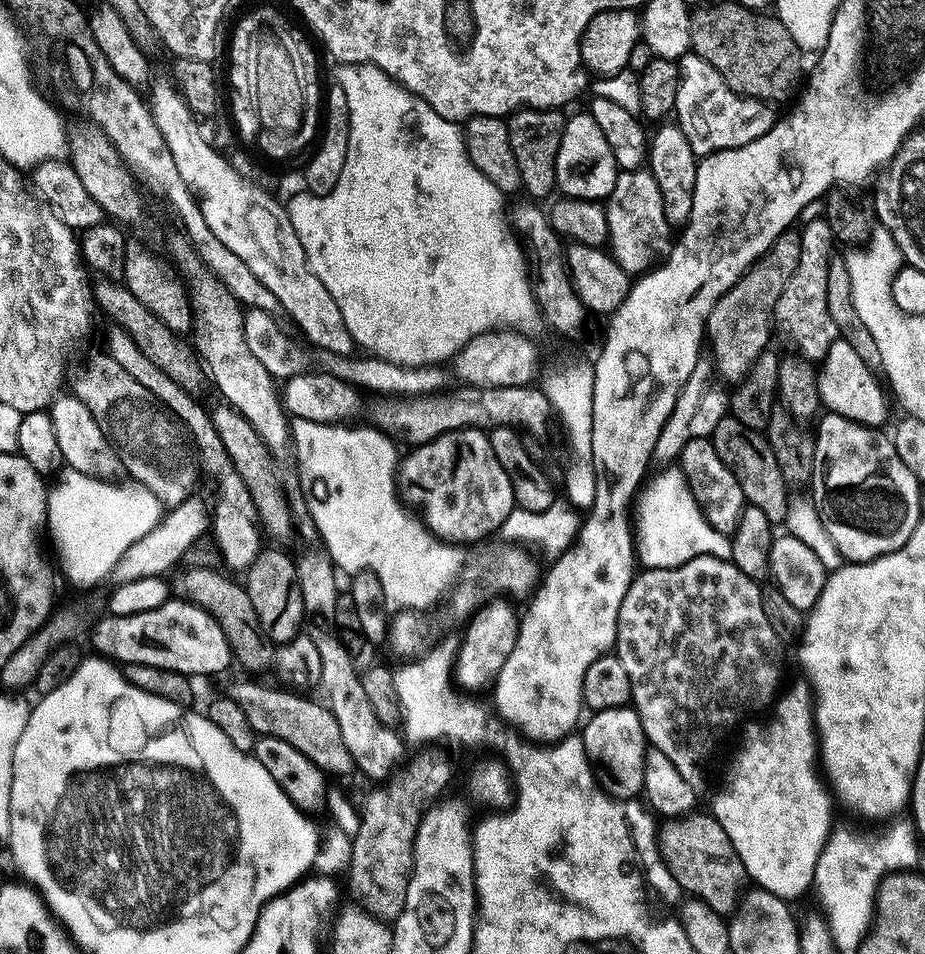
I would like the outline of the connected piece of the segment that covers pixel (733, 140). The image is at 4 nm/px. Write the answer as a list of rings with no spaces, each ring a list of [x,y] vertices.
[[[685,54],[679,57],[678,63],[680,85],[674,103],[674,120],[698,158],[727,148],[746,146],[746,142],[762,138],[762,134],[772,128],[774,115],[772,116],[771,110],[767,108],[768,104],[763,99],[749,98],[735,92],[720,76],[719,70],[707,64],[698,55]]]

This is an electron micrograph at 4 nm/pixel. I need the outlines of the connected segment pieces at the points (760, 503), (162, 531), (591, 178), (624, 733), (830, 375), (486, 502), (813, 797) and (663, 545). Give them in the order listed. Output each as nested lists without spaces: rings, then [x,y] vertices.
[[[729,414],[722,418],[722,422],[718,422],[718,426],[714,426],[710,443],[714,446],[718,458],[722,458],[722,462],[734,474],[745,501],[758,506],[758,510],[766,514],[773,526],[783,525],[790,487],[788,488],[787,482],[784,481],[784,472],[780,469],[779,458],[776,457],[777,449],[769,443],[768,436],[763,431],[742,426],[738,418]]]
[[[190,499],[185,504],[180,504],[174,509],[169,509],[160,523],[153,529],[143,533],[129,543],[122,558],[116,563],[111,573],[111,579],[117,583],[142,579],[142,577],[160,576],[174,562],[178,561],[186,550],[209,529],[210,518],[208,508],[197,503],[197,499]]]
[[[584,110],[577,116],[569,115],[564,121],[564,131],[558,137],[560,149],[556,152],[556,188],[564,196],[576,196],[579,200],[607,201],[614,190],[618,175],[616,157],[612,153],[606,134],[591,111]]]
[[[625,706],[602,710],[589,717],[582,743],[597,784],[615,800],[635,801],[636,795],[646,788],[644,782],[646,737],[640,725],[639,714],[635,707]]]
[[[837,338],[818,364],[816,381],[821,405],[829,413],[857,420],[860,424],[883,425],[886,416],[884,396],[874,376],[873,369],[868,368],[866,362],[862,362],[862,358],[858,358],[854,346],[850,346],[850,342]]]
[[[455,428],[409,452],[395,473],[398,496],[405,505],[420,508],[423,525],[437,541],[463,546],[487,541],[516,508],[510,478],[490,447],[485,429]]]
[[[785,691],[785,692],[784,692],[784,693],[783,693],[783,695],[781,695],[781,696],[780,696],[780,697],[779,697],[779,699],[777,699],[777,701],[776,701],[776,703],[775,703],[775,705],[774,705],[774,713],[775,713],[775,712],[776,712],[776,714],[777,714],[777,716],[776,716],[776,720],[774,720],[774,721],[772,721],[772,722],[771,722],[771,723],[770,723],[770,724],[769,724],[769,726],[768,726],[768,729],[766,729],[766,730],[765,730],[765,732],[764,732],[764,740],[748,740],[748,741],[746,741],[746,742],[745,742],[745,744],[744,744],[744,749],[742,749],[742,750],[741,750],[741,752],[740,752],[740,754],[739,754],[739,756],[738,756],[738,758],[737,758],[737,760],[736,760],[736,769],[734,769],[734,770],[733,770],[733,772],[732,772],[732,777],[730,777],[730,778],[729,778],[729,780],[728,780],[728,785],[726,785],[726,786],[725,786],[725,788],[724,788],[724,789],[722,789],[722,790],[721,790],[721,792],[720,792],[720,793],[718,793],[718,794],[717,794],[717,796],[716,796],[716,801],[714,801],[714,802],[713,802],[713,804],[712,804],[712,808],[711,808],[711,807],[710,807],[710,812],[711,812],[711,815],[713,815],[713,816],[715,816],[715,818],[716,818],[716,821],[717,821],[717,822],[719,822],[719,824],[720,824],[720,825],[721,825],[721,826],[722,826],[722,830],[726,830],[726,834],[727,834],[727,835],[728,835],[728,837],[729,837],[729,838],[730,838],[730,842],[731,842],[731,843],[732,843],[732,845],[733,845],[733,846],[734,846],[734,850],[735,850],[735,851],[736,851],[736,853],[737,853],[737,854],[738,854],[738,858],[739,858],[739,859],[740,859],[740,861],[741,861],[741,862],[743,862],[743,863],[744,863],[744,871],[745,871],[745,873],[747,873],[747,875],[748,875],[748,876],[750,876],[750,875],[752,875],[752,876],[753,876],[753,878],[754,878],[754,879],[756,879],[756,881],[755,881],[755,883],[756,883],[756,884],[757,884],[757,885],[759,885],[759,887],[762,887],[762,888],[765,888],[765,889],[767,889],[767,891],[768,891],[768,892],[772,892],[772,893],[774,893],[774,895],[775,895],[775,896],[778,896],[778,897],[780,897],[780,899],[781,899],[781,900],[783,900],[783,901],[785,901],[785,902],[792,902],[792,899],[794,899],[794,898],[795,898],[795,896],[796,896],[796,895],[798,895],[798,894],[799,894],[799,892],[800,892],[800,891],[802,891],[802,890],[803,890],[803,888],[804,888],[804,887],[806,887],[806,886],[807,886],[807,887],[809,887],[809,885],[811,885],[811,884],[812,884],[812,871],[813,871],[813,870],[815,870],[815,869],[816,869],[816,862],[817,862],[817,860],[818,860],[818,858],[819,858],[819,857],[820,857],[820,851],[821,851],[821,849],[823,849],[823,848],[824,848],[824,844],[825,844],[825,843],[826,843],[826,842],[827,842],[827,840],[828,840],[828,833],[829,833],[829,831],[830,831],[830,825],[828,825],[828,823],[830,823],[830,822],[831,822],[831,820],[832,820],[832,812],[831,812],[831,810],[830,810],[830,809],[828,809],[828,796],[829,796],[829,793],[828,793],[828,792],[827,792],[827,791],[826,791],[826,788],[825,788],[825,785],[824,785],[824,784],[823,784],[823,783],[822,783],[822,780],[821,780],[821,784],[822,784],[822,785],[820,785],[820,780],[819,780],[819,778],[818,778],[818,777],[816,777],[816,768],[815,768],[815,766],[814,766],[814,765],[812,765],[812,763],[814,763],[814,762],[815,762],[815,763],[817,763],[817,760],[818,760],[818,737],[817,737],[817,735],[816,735],[816,733],[815,733],[815,731],[814,731],[814,704],[813,704],[813,701],[812,701],[812,700],[811,700],[811,699],[810,699],[810,696],[809,696],[809,693],[808,693],[808,692],[807,692],[807,691],[804,691],[804,692],[805,692],[805,693],[804,693],[804,692],[800,692],[800,693],[798,693],[798,694],[797,694],[797,696],[795,696],[795,694],[794,694],[794,693],[792,693],[792,692],[788,692],[788,693],[787,693],[787,692],[788,692],[788,691]]]
[[[683,471],[656,472],[643,481],[638,495],[634,500],[634,551],[637,561],[644,568],[673,568],[690,562],[696,556],[731,557],[732,541],[727,535],[714,526],[704,516],[700,503],[696,501],[696,494],[688,484],[688,477]]]

